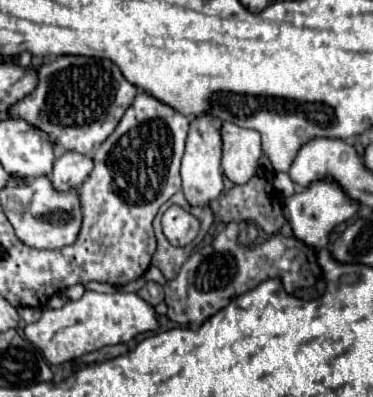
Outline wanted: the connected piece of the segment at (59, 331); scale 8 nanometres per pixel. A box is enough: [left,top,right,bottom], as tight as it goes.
[25,291,159,365]

